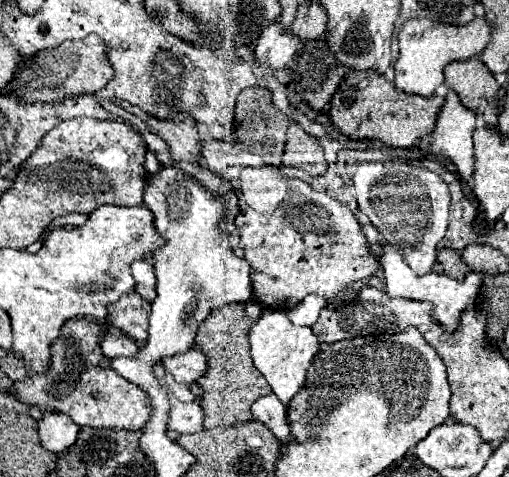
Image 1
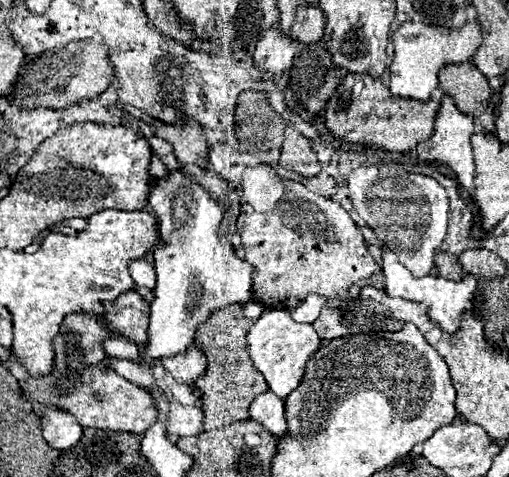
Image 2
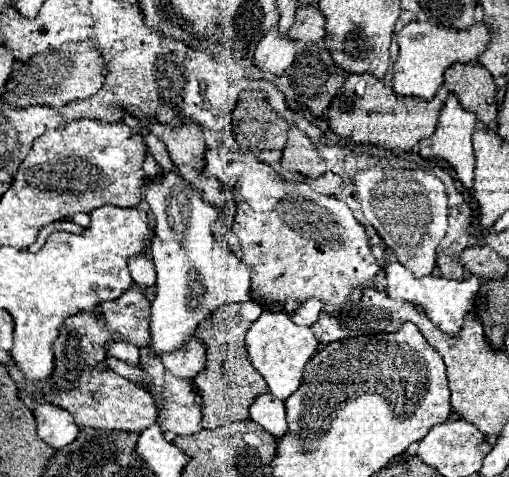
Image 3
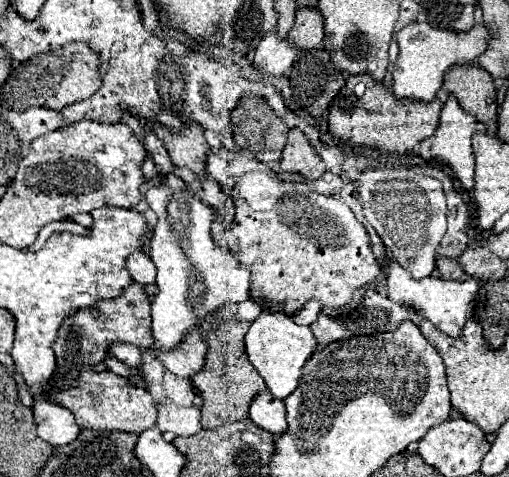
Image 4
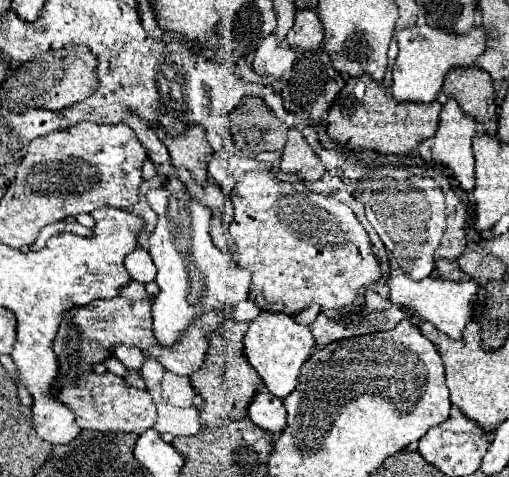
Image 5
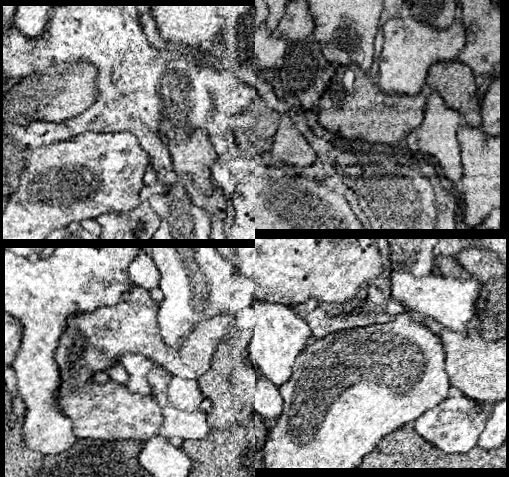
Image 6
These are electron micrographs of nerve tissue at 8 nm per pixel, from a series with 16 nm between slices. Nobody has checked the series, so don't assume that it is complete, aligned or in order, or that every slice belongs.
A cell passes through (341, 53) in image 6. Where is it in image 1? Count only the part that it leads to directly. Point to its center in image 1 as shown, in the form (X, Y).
(361, 14)

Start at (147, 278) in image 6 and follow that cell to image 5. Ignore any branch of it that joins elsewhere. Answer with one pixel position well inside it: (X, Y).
(141, 268)

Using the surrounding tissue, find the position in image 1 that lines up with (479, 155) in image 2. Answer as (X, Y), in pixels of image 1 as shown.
(480, 149)

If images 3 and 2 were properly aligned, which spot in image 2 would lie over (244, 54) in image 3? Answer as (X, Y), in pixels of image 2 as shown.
(243, 57)

